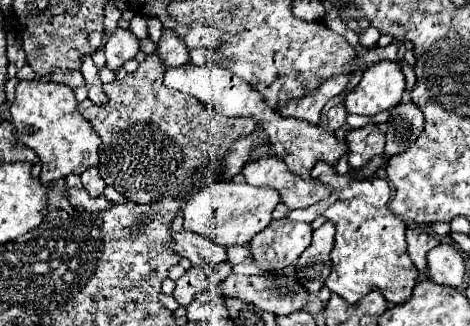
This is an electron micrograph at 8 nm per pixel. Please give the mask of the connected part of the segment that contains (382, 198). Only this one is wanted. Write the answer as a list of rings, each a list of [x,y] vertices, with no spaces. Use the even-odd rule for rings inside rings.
[[[318,162],[310,176],[334,188],[338,200],[324,210],[324,218],[334,222],[336,238],[330,252],[332,272],[326,278],[330,292],[356,304],[372,288],[380,288],[390,304],[406,302],[418,282],[418,270],[406,252],[406,224],[388,208],[390,186],[382,178],[348,178],[336,174],[330,164]]]

